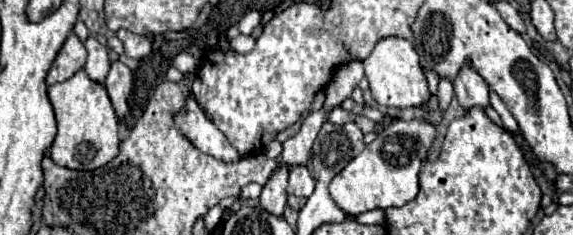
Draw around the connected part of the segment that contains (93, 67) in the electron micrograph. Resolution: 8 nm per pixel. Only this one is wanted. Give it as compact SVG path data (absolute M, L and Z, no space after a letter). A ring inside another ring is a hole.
M89 37L85 41L85 49L87 49L87 63L85 63L85 71L91 79L103 83L107 73L109 73L109 67L111 67L111 61L109 61L109 51L105 45L101 45L101 41L97 41L95 37Z

